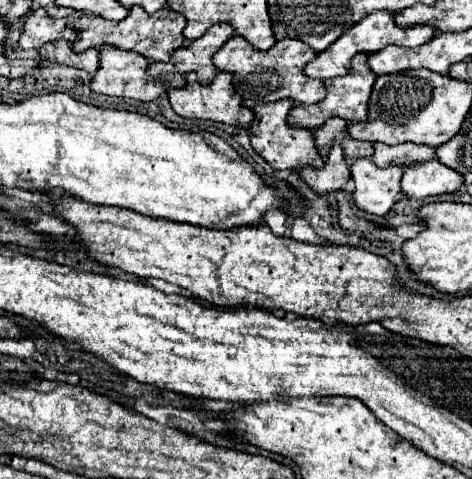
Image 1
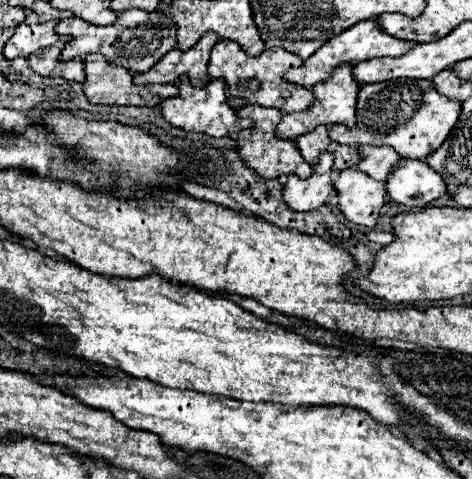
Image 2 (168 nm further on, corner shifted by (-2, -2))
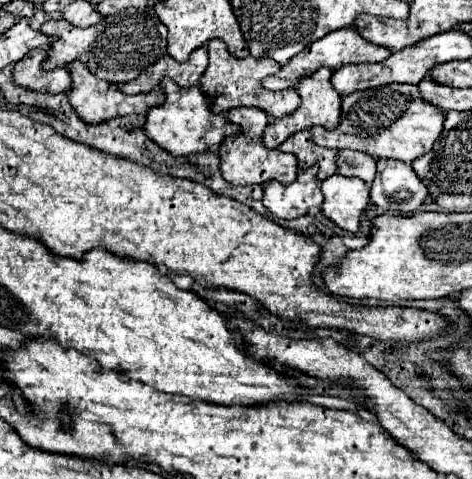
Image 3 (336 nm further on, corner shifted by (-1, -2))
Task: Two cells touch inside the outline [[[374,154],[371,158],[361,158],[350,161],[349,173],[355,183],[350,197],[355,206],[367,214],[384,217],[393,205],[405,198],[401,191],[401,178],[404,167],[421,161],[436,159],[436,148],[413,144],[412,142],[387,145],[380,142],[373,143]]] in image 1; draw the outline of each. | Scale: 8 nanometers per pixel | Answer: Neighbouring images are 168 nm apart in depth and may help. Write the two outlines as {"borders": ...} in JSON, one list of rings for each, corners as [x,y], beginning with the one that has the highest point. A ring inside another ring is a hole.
{"borders":[[[[375,142],[373,149],[374,154],[371,156],[371,160],[379,168],[394,165],[405,167],[410,164],[417,164],[417,162],[436,159],[436,148],[413,144],[412,142],[397,145]]],[[[371,158],[350,161],[349,173],[355,183],[350,197],[355,206],[367,214],[384,217],[393,205],[405,198],[401,191],[404,167],[379,168]]]]}

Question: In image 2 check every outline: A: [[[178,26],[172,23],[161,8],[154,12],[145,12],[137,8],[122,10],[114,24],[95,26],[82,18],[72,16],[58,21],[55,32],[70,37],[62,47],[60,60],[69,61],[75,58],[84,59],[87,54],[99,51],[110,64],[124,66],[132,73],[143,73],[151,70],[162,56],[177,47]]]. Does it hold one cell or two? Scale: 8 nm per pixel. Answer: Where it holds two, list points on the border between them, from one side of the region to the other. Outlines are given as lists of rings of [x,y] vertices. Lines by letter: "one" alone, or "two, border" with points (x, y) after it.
A: one

